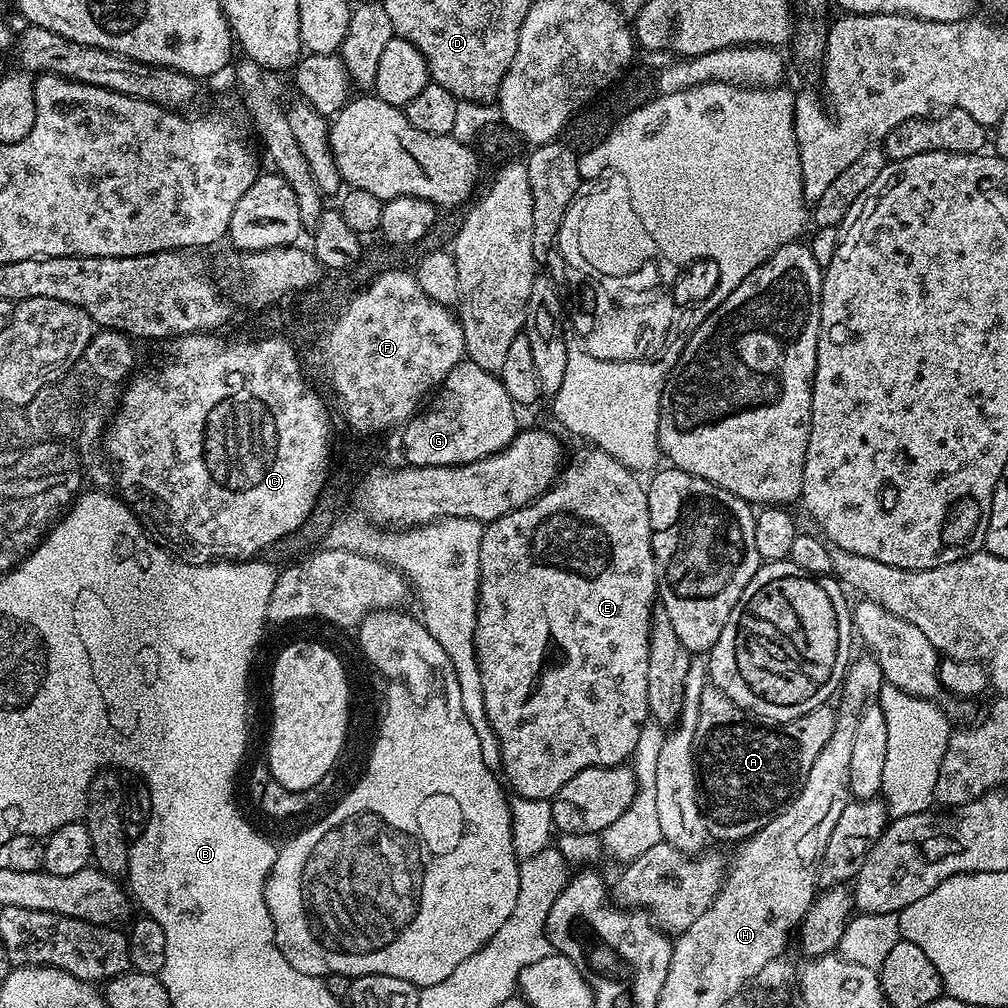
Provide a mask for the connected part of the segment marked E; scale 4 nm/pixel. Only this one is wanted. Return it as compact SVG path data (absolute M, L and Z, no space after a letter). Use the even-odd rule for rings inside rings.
M599 458L600 460L572 460L568 464L568 469L560 477L551 481L550 487L536 497L531 504L524 508L514 510L502 518L484 524L482 534L482 546L478 550L478 594L476 595L476 629L474 630L474 642L476 643L476 661L478 670L482 676L482 698L486 702L486 718L494 730L494 734L500 743L500 763L502 774L504 772L509 784L514 788L513 793L528 799L553 799L558 790L562 788L579 771L588 768L609 768L612 765L625 763L632 756L638 744L639 732L645 723L650 720L648 714L648 679L646 670L648 669L648 630L652 622L652 609L654 601L658 596L656 587L656 559L652 553L652 527L650 526L650 510L648 509L648 493L641 477L637 473L628 469L622 464L609 458ZM576 564L588 564L588 576L580 573L580 568Z

